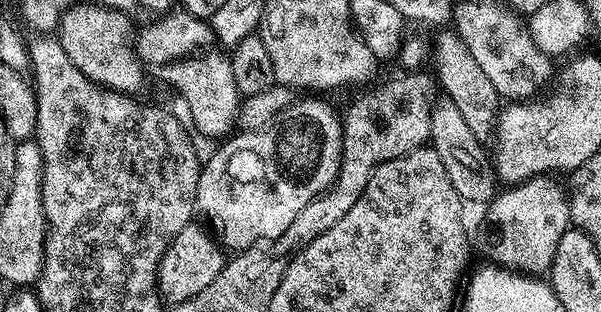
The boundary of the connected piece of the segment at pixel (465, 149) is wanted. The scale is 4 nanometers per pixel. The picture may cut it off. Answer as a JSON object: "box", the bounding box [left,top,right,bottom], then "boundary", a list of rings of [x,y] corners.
{"box":[429,100,496,203],"boundary":[[[449,100],[439,101],[435,105],[429,145],[436,152],[436,156],[440,156],[440,161],[444,164],[444,172],[448,172],[448,180],[452,180],[452,188],[456,188],[463,203],[490,202],[496,193],[495,163],[491,155],[490,158],[486,155],[487,147],[480,140],[476,140],[476,135],[468,129],[468,123],[464,121],[464,116],[460,116],[456,104],[452,104]]]}

